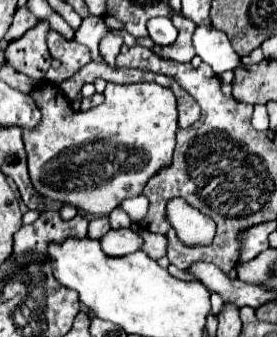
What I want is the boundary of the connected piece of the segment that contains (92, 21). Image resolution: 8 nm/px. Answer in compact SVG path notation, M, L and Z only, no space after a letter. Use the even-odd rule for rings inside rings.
M87 16L83 18L81 26L75 32L75 40L85 44L91 50L91 60L93 62L105 62L101 52L99 52L99 42L103 40L103 36L107 34L107 26L103 18L97 16Z

